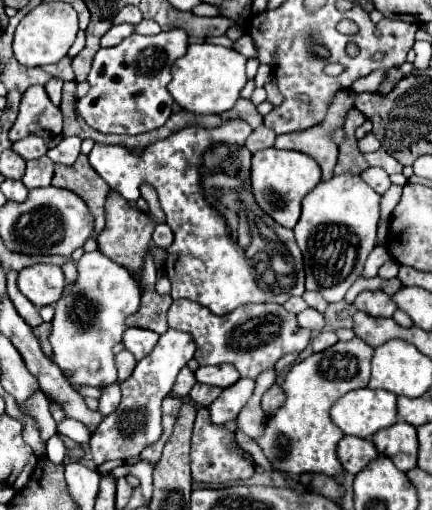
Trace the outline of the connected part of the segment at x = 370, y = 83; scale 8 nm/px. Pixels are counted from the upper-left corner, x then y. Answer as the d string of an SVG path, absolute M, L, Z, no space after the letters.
M373 71L369 73L367 77L359 77L355 83L353 83L353 91L355 93L363 93L363 91L369 91L369 93L375 93L379 89L379 83L383 81L383 75L385 71Z

